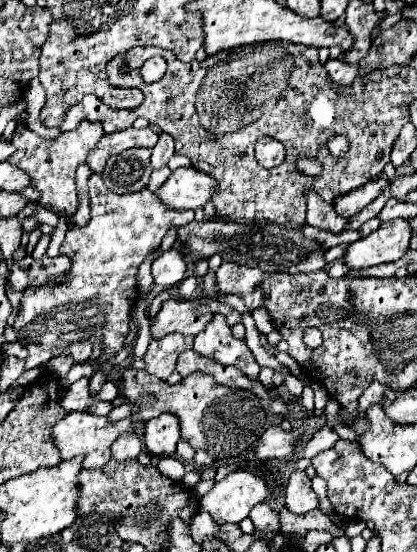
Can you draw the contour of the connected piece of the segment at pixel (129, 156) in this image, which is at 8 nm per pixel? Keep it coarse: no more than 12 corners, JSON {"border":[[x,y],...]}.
{"border":[[150,150],[108,158],[102,180],[114,194],[146,188]]}

